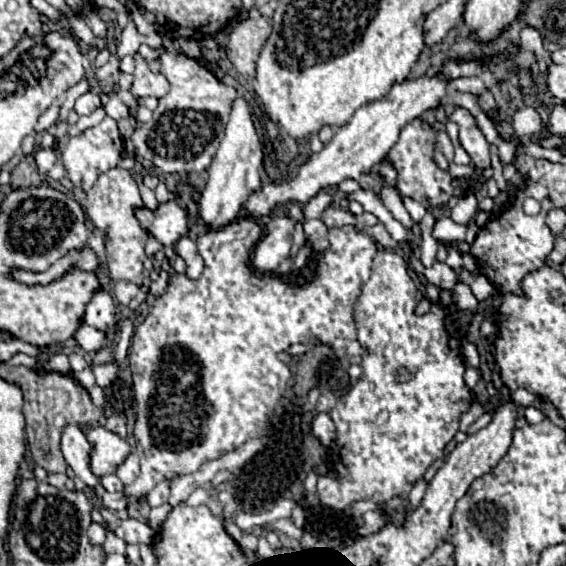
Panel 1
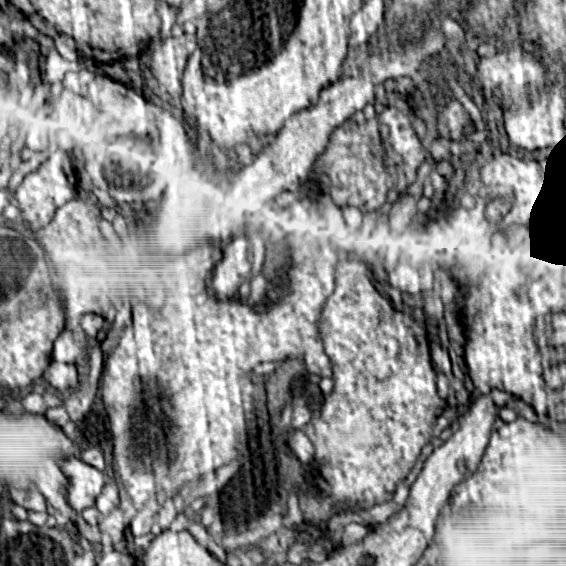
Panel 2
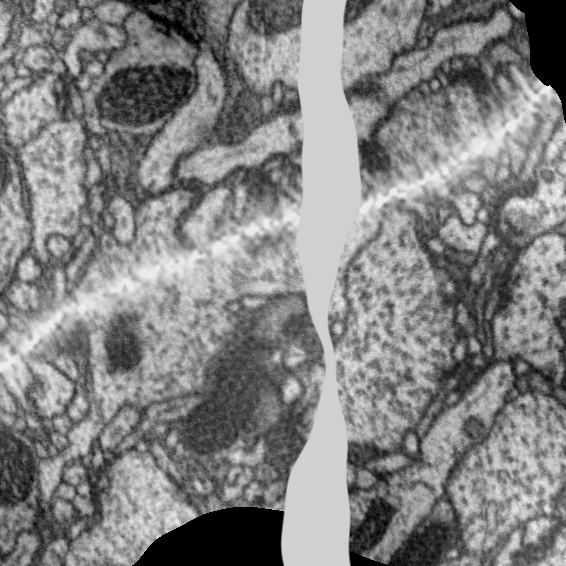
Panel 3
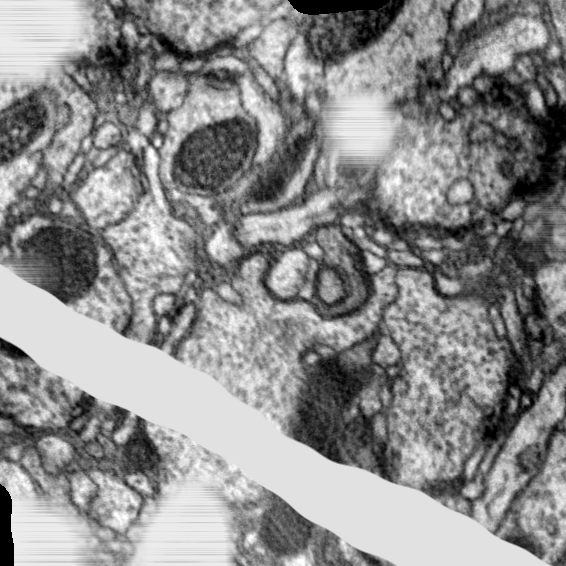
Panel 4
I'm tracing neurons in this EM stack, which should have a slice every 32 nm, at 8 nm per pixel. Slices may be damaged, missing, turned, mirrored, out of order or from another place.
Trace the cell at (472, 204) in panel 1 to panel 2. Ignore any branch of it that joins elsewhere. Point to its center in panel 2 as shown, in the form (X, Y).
(405, 210)

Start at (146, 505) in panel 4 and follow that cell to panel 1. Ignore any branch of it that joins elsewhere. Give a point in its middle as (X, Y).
(127, 472)

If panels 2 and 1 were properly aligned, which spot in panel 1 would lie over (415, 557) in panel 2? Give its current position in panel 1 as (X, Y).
(429, 550)

